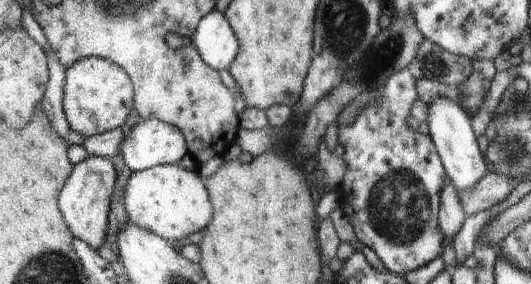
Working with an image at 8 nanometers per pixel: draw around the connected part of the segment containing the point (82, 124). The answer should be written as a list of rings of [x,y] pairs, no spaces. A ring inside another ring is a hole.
[[[87,57],[66,67],[63,108],[70,129],[90,137],[123,126],[133,104],[131,78],[125,78],[124,68],[109,59]]]

